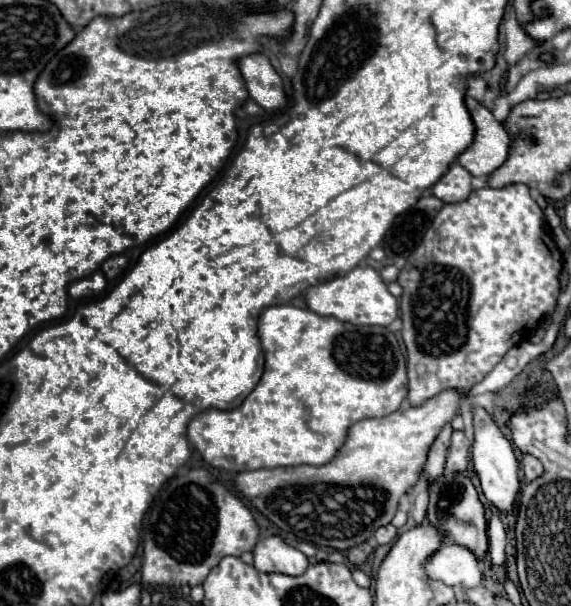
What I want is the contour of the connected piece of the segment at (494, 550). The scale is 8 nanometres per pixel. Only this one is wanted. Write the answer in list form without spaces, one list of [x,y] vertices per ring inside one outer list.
[[[497,511],[489,519],[487,535],[489,535],[489,555],[491,555],[491,563],[495,567],[503,567],[503,563],[505,563],[505,541],[507,539],[505,539],[505,529],[503,529],[503,523],[501,523]]]

